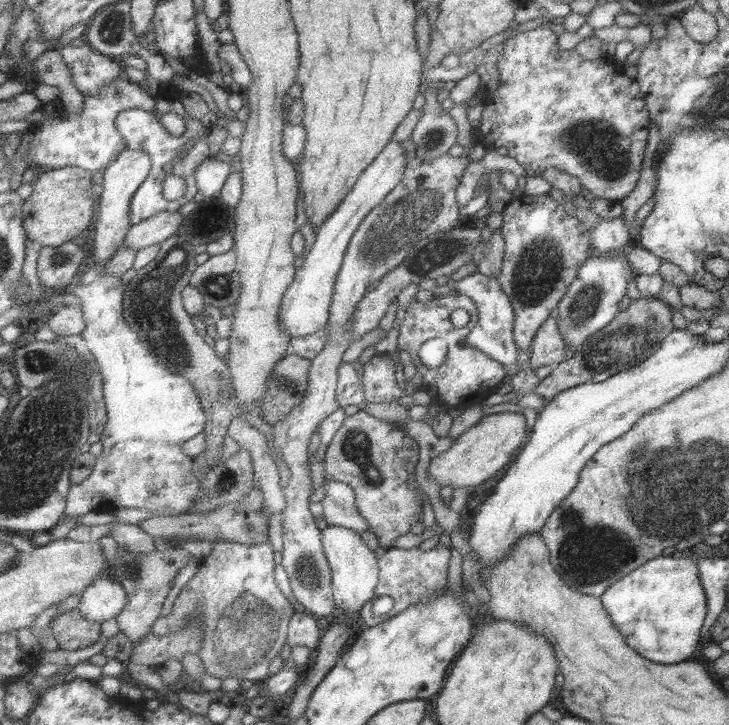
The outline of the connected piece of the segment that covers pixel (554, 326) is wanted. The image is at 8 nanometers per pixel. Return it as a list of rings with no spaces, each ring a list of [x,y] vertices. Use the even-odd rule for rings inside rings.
[[[547,318],[534,334],[529,363],[524,367],[536,370],[539,366],[555,366],[567,358],[570,350],[559,334],[557,319]]]

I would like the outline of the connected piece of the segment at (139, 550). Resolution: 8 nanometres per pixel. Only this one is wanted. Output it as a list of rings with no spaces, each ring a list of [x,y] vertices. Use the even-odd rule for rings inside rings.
[[[113,522],[110,534],[113,535],[120,547],[125,547],[132,554],[152,554],[155,551],[153,535],[145,532],[139,523]]]

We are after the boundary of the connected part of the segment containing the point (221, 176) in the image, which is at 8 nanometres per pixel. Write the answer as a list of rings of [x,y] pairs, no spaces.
[[[214,157],[207,158],[201,166],[197,166],[197,182],[199,185],[199,192],[203,196],[216,196],[221,193],[226,180],[229,180],[233,172],[233,167],[227,162],[221,162]]]

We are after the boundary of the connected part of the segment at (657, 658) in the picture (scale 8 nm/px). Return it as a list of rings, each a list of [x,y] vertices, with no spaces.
[[[659,556],[612,582],[600,596],[615,628],[639,656],[659,664],[692,659],[701,641],[706,598],[693,558]]]

